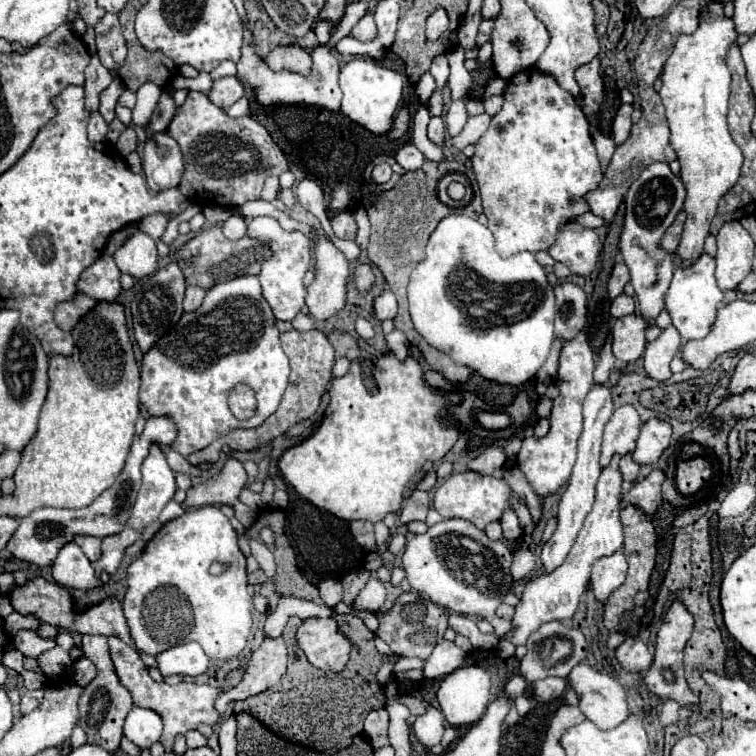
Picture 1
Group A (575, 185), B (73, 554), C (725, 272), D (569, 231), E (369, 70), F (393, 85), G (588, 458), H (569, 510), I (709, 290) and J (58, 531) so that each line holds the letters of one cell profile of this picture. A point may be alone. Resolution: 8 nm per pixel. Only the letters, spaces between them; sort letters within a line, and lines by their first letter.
A
B
C
D
E F
G H
I
J

